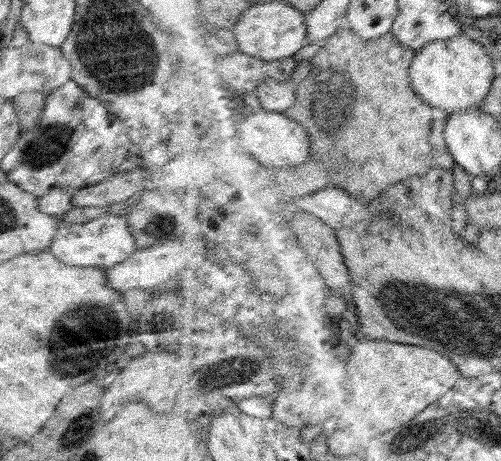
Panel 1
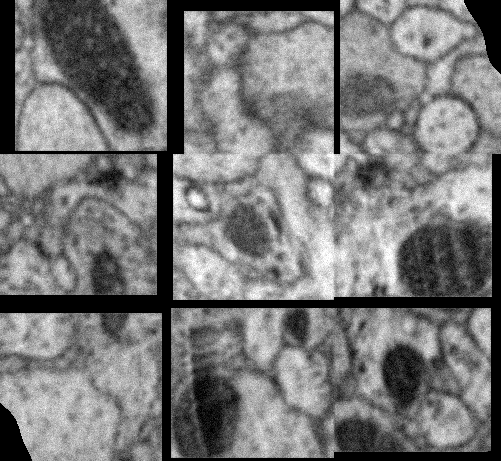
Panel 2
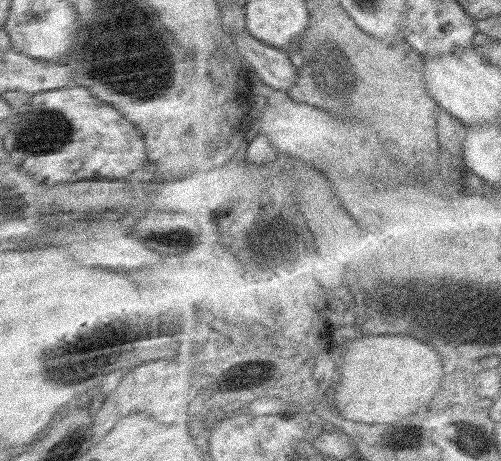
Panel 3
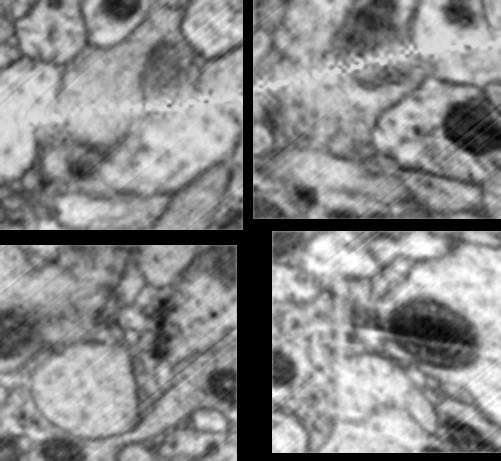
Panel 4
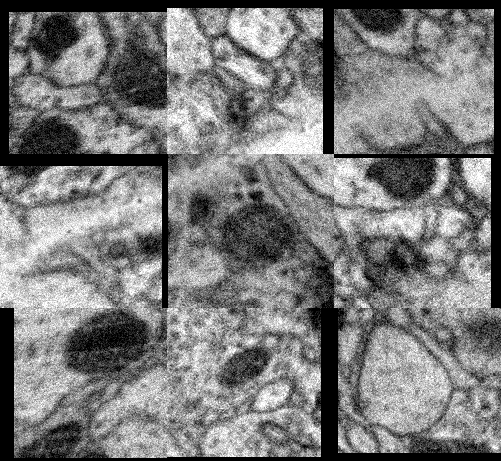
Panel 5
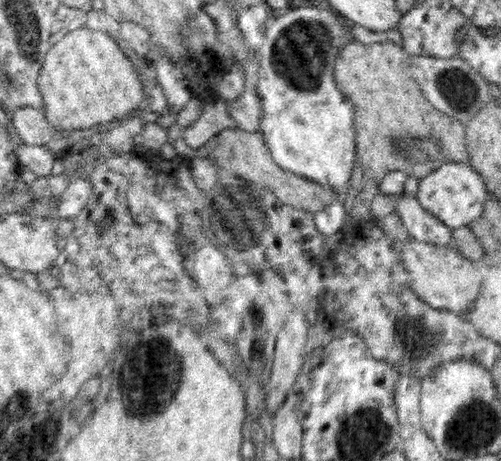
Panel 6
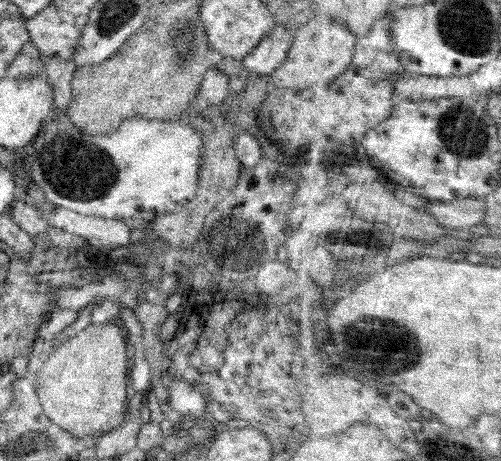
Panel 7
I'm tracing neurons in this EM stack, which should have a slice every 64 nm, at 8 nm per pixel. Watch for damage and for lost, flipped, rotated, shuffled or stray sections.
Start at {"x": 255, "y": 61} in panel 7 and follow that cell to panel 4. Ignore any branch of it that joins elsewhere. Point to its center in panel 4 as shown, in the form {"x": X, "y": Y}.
{"x": 222, "y": 78}

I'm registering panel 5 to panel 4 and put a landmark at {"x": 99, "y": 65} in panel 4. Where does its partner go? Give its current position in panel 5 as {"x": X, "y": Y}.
{"x": 394, "y": 69}

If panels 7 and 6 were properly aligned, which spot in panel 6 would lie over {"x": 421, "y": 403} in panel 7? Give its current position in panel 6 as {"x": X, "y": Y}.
{"x": 87, "y": 416}

